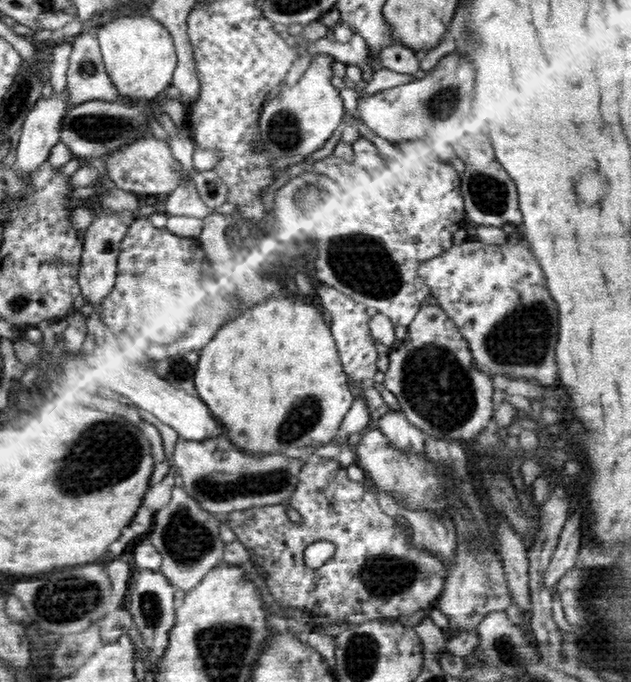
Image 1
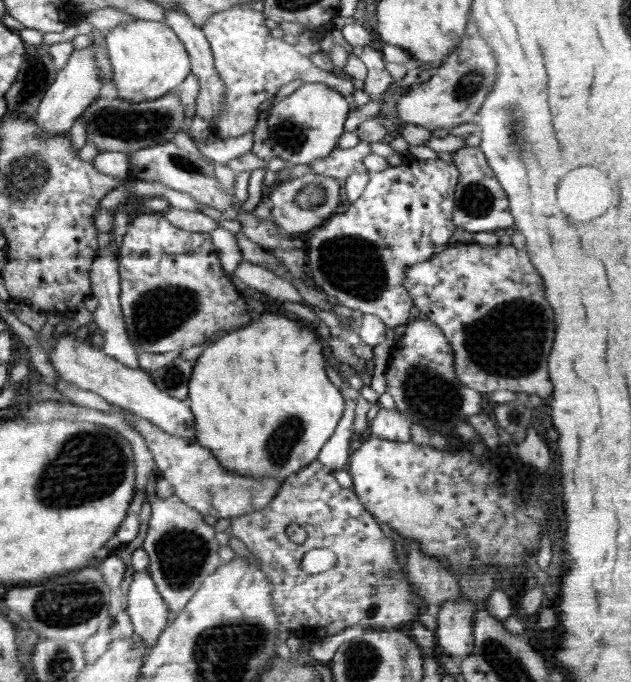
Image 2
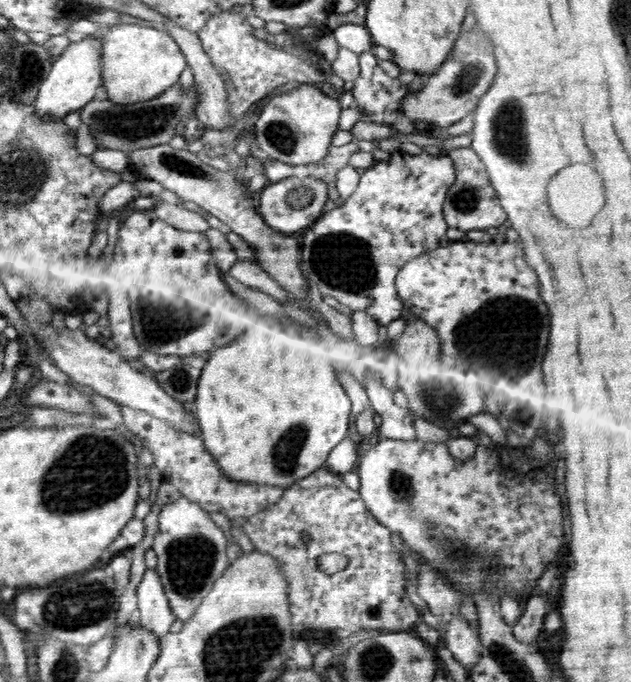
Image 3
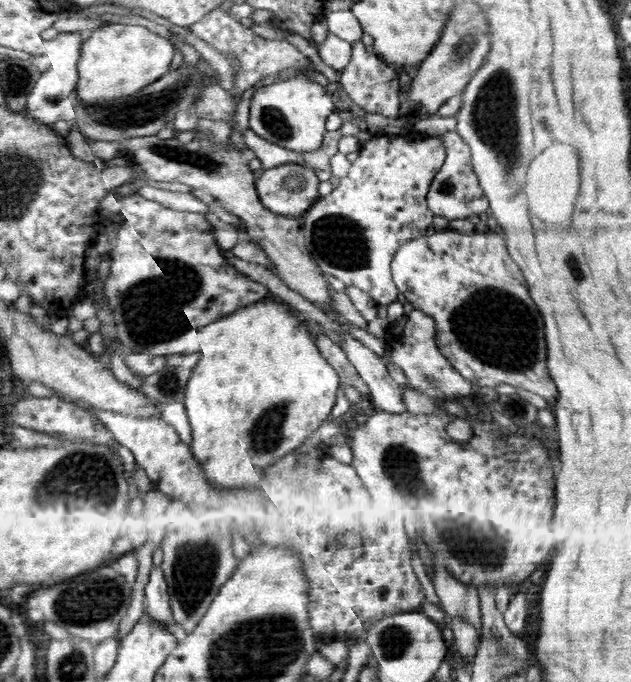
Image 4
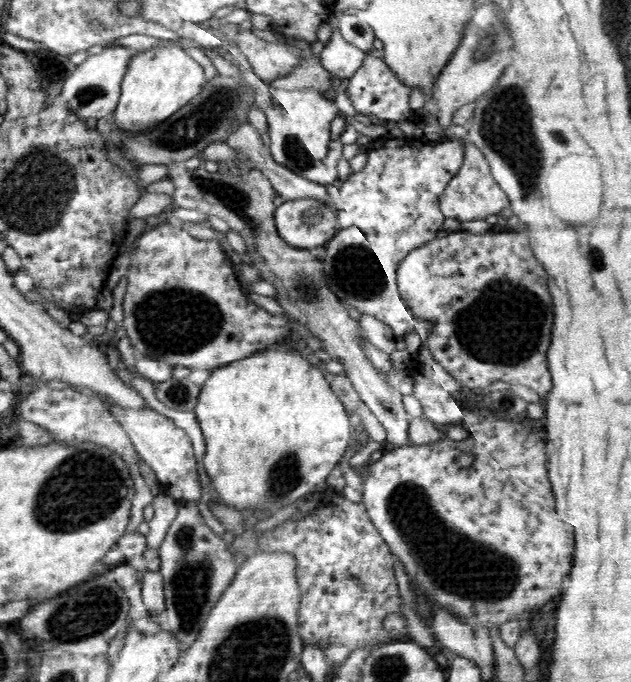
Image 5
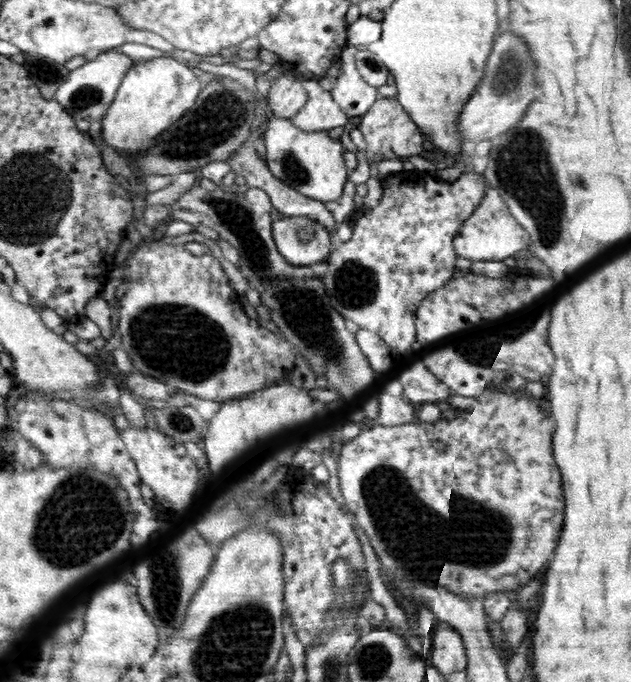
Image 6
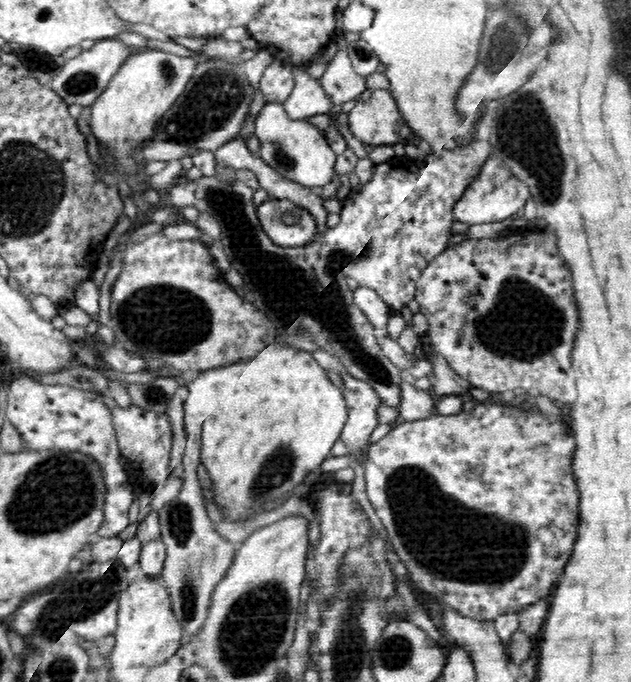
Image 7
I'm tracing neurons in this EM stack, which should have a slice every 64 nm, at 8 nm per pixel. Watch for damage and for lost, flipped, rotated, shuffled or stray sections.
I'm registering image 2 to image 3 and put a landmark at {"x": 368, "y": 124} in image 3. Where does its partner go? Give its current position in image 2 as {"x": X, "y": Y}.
{"x": 376, "y": 126}

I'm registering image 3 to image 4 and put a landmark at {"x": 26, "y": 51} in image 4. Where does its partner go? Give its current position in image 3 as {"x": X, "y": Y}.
{"x": 41, "y": 32}

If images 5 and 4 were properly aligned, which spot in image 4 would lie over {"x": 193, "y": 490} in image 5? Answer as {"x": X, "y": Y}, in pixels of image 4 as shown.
{"x": 181, "y": 482}

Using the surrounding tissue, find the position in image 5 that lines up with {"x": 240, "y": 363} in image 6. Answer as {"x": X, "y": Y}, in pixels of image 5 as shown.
{"x": 235, "y": 335}

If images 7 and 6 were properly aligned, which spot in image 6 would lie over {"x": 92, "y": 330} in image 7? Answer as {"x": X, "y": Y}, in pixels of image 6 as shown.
{"x": 104, "y": 345}

